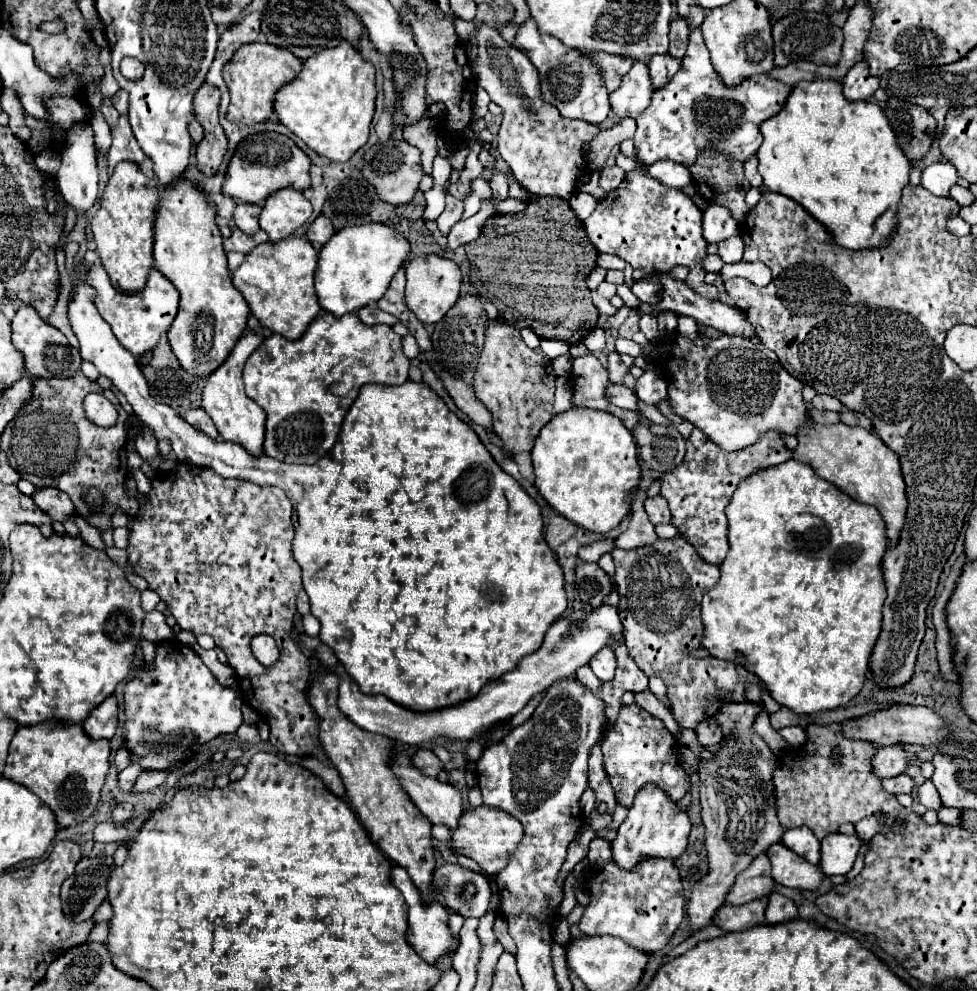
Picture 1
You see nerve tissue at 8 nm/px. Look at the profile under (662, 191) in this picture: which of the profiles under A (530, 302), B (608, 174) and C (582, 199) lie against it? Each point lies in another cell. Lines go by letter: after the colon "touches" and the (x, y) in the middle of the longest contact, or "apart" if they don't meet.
A: touches (589, 239)
B: touches (617, 187)
C: touches (592, 212)

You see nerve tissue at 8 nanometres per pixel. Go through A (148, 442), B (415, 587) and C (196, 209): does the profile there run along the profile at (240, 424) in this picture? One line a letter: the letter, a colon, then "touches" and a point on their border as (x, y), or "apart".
A: apart
B: touches (241, 446)
C: touches (227, 355)

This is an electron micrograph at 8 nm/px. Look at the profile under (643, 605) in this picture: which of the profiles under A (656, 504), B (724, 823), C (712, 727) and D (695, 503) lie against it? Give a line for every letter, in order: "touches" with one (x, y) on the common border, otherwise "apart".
A: touches (663, 525)
B: touches (731, 702)
C: touches (702, 720)
D: touches (693, 546)

